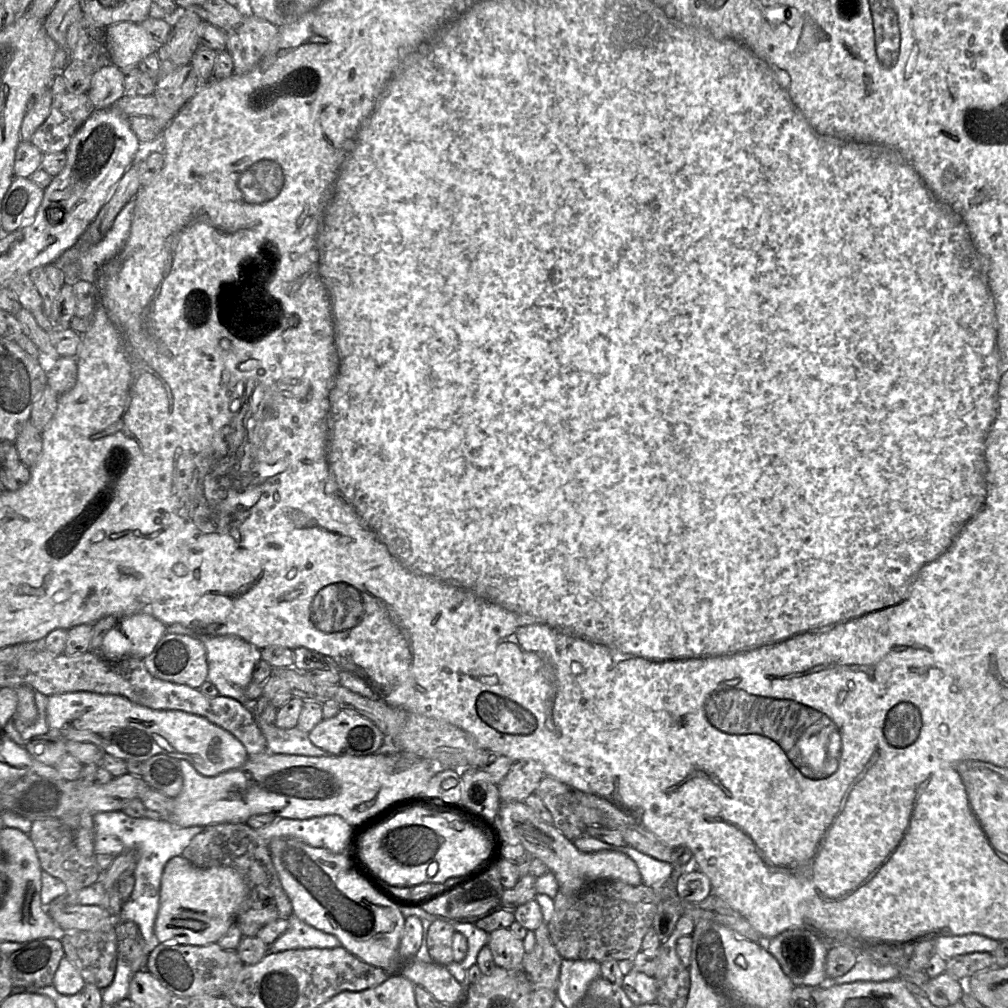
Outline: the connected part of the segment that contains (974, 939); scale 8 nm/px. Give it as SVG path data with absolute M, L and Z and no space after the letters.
M966 934L961 936L943 936L934 940L935 954L949 959L958 955L974 952L993 953L1000 941L981 934Z

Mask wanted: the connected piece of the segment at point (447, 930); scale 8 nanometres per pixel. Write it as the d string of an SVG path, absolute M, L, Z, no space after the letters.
M437 918L430 923L426 944L428 953L437 964L447 966L453 962L452 938L455 930L450 921Z

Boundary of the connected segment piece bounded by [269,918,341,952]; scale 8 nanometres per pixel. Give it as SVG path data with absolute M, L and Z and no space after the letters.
M290 919L287 930L271 945L269 951L281 952L301 948L335 948L341 946L336 936L325 933L303 921Z

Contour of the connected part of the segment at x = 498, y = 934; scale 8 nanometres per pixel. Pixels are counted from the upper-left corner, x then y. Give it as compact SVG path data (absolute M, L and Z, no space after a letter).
M500 928L489 933L488 947L496 966L514 970L520 969L525 955L523 941L509 928Z

